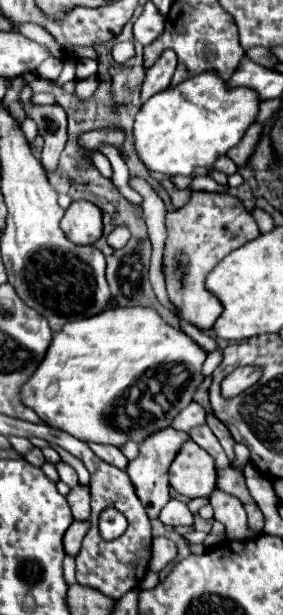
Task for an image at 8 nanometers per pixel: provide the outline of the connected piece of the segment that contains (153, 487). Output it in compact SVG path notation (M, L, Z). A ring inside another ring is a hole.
M165 428L149 438L145 438L141 444L139 444L139 456L135 460L129 462L129 466L125 468L125 472L129 474L133 486L135 486L135 494L137 498L141 500L141 504L145 506L147 510L147 516L149 520L155 520L161 512L161 508L169 502L169 466L177 454L177 450L181 448L181 444L189 440L189 436L185 432L177 432L173 428Z

